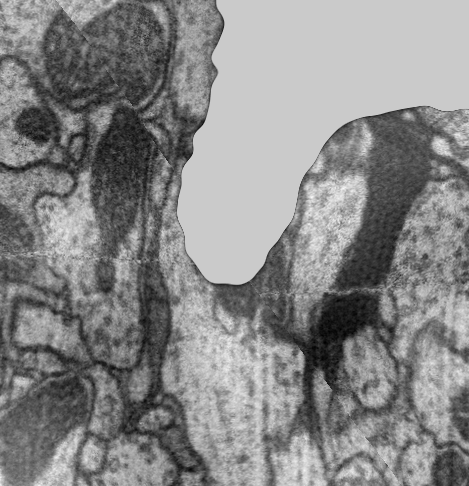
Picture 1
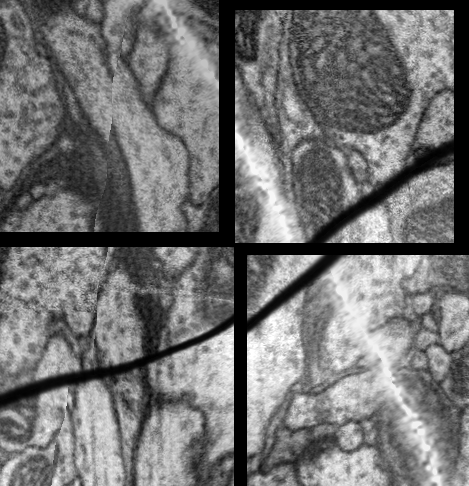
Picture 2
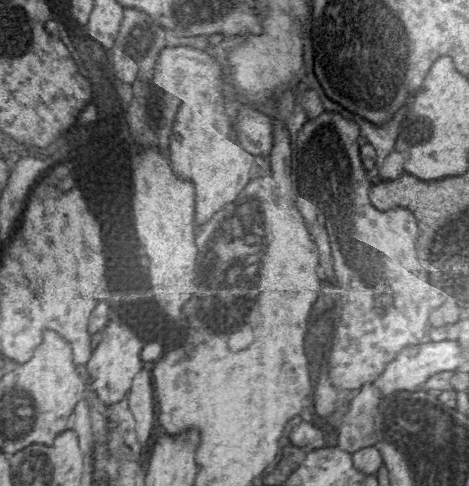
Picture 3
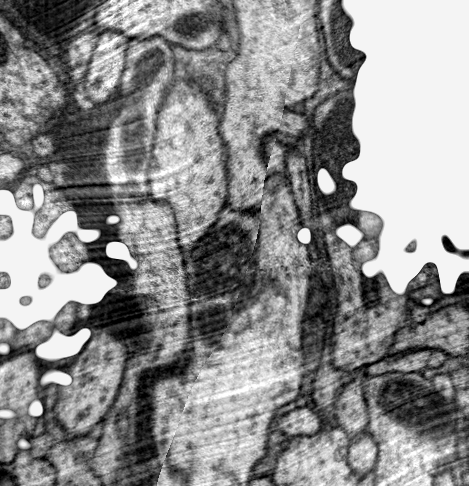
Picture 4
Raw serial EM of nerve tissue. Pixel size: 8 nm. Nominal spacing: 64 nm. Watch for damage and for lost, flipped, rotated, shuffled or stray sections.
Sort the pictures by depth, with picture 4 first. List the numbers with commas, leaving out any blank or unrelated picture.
4, 1, 3, 2

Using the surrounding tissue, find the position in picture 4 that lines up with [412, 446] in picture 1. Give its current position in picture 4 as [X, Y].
[40, 460]

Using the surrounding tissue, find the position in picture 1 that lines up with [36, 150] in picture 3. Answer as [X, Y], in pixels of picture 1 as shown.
[467, 150]

